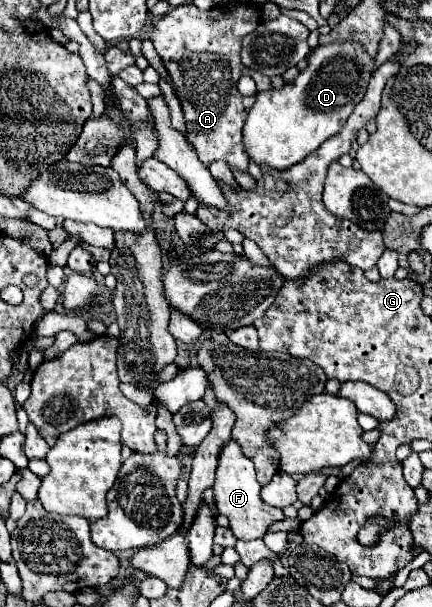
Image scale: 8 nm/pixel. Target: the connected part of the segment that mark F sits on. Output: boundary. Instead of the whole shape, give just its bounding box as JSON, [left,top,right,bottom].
[213,439,285,541]

